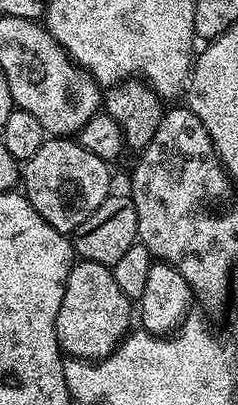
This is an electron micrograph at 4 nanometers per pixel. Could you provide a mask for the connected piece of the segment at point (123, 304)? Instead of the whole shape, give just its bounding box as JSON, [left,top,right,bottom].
[57,259,133,363]

